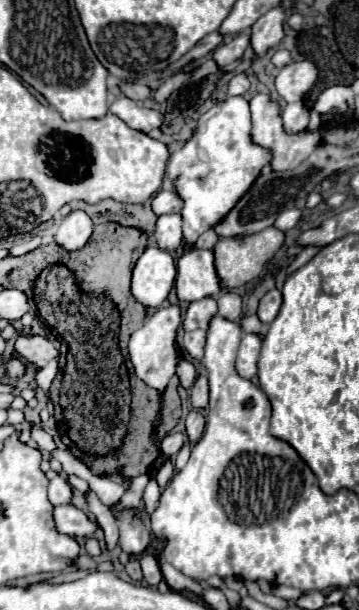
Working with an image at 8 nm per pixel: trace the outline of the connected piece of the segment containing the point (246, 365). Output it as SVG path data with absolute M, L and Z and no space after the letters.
M245 334L237 352L237 372L243 378L253 378L257 374L257 358L261 350L261 334Z

